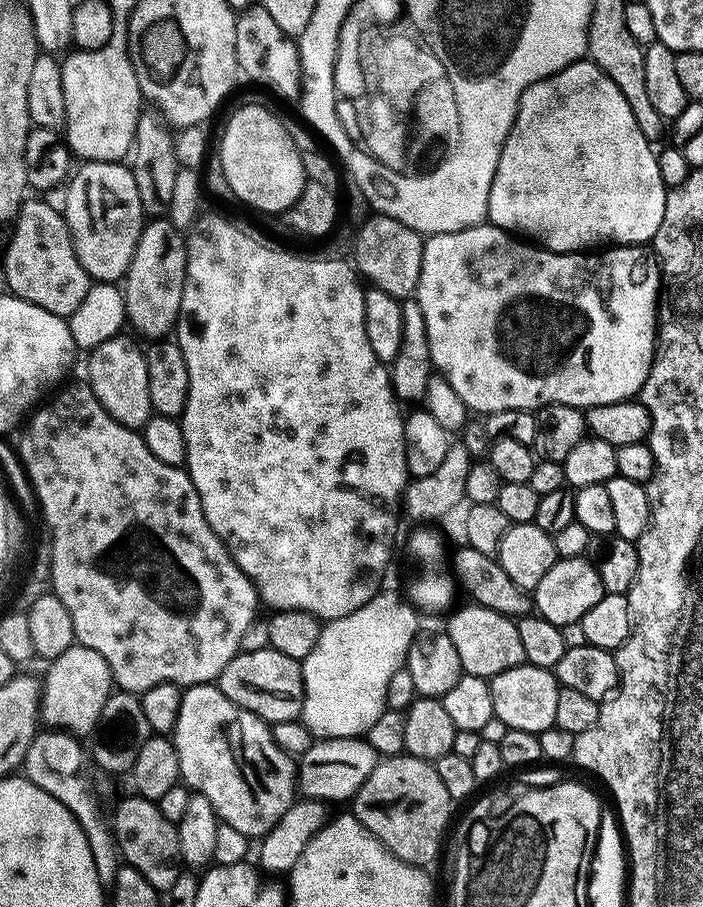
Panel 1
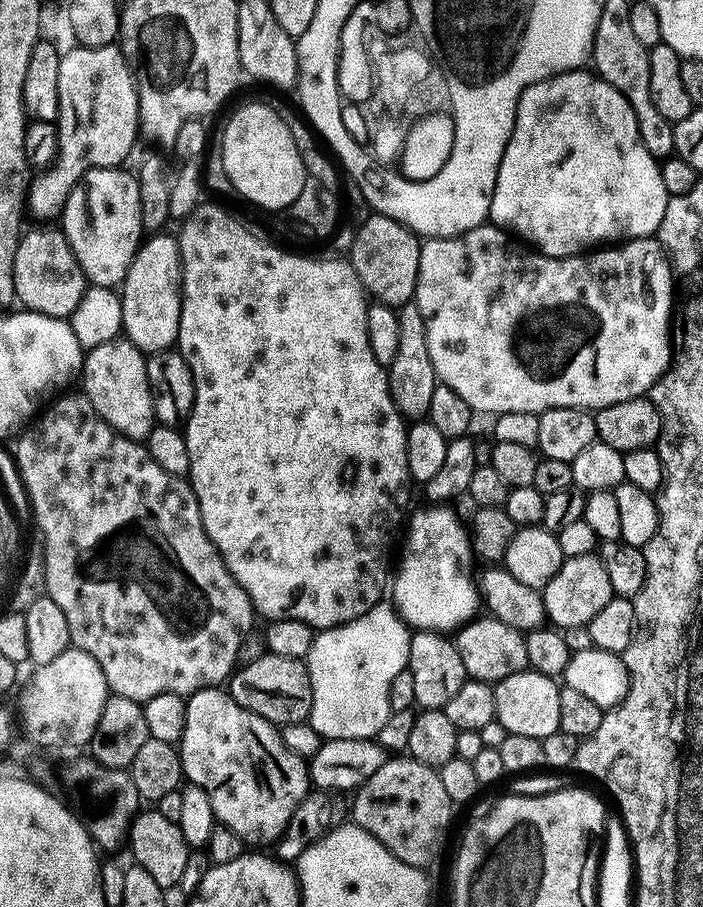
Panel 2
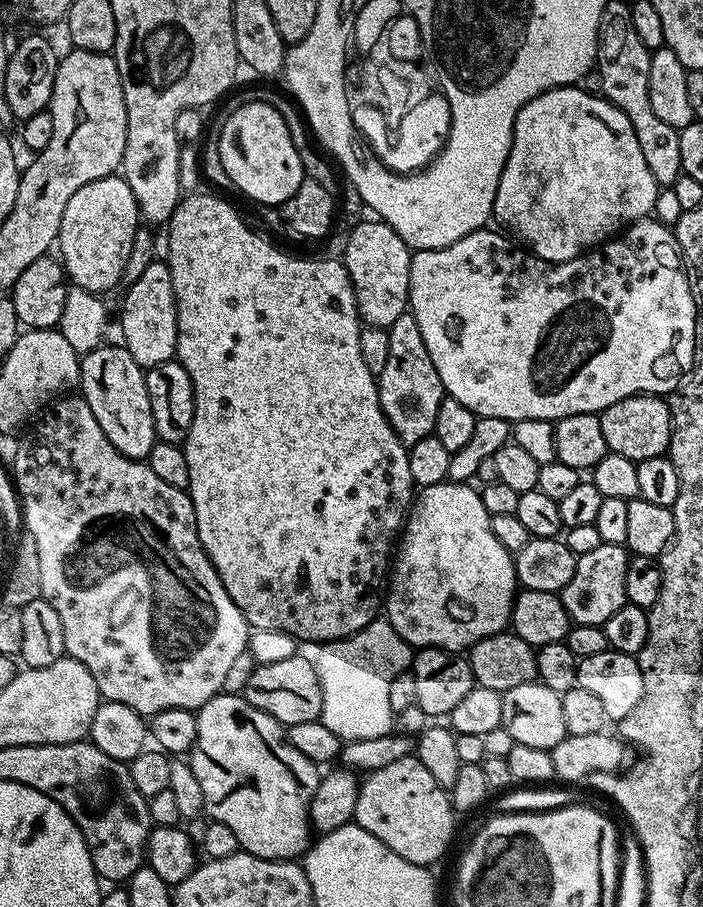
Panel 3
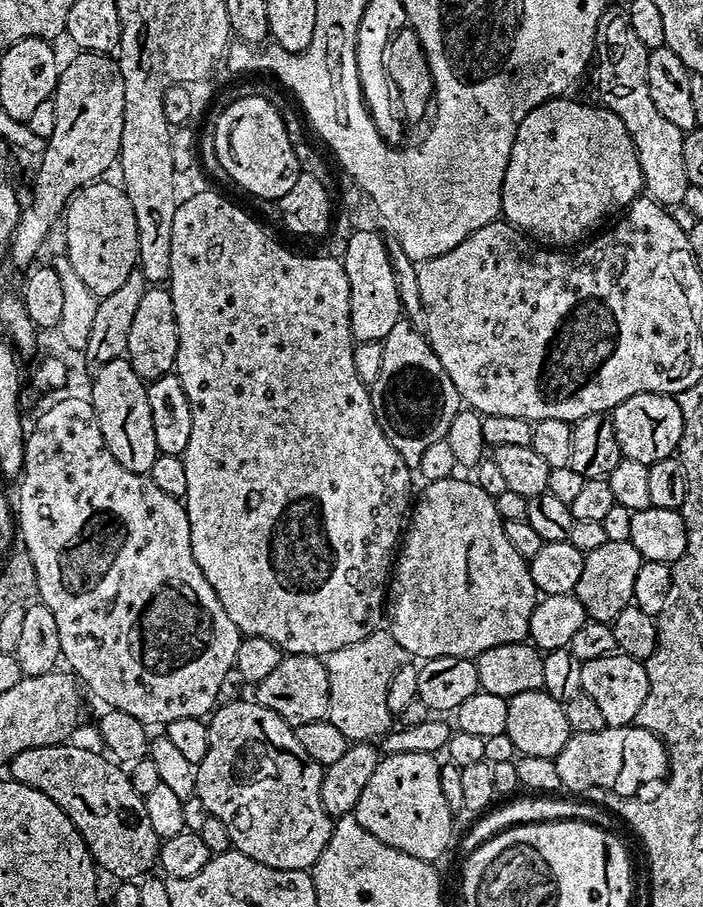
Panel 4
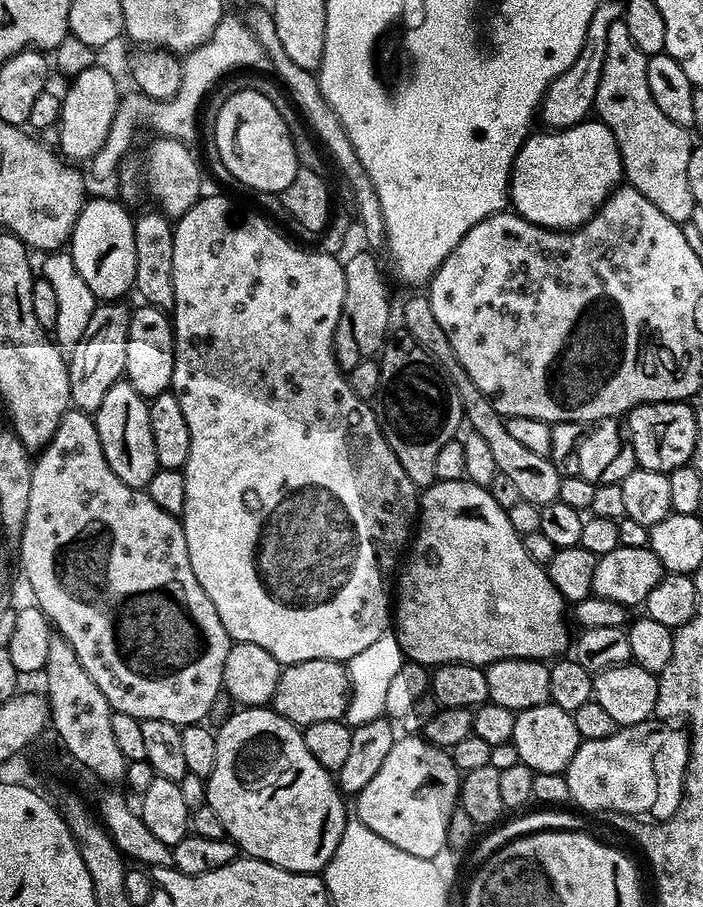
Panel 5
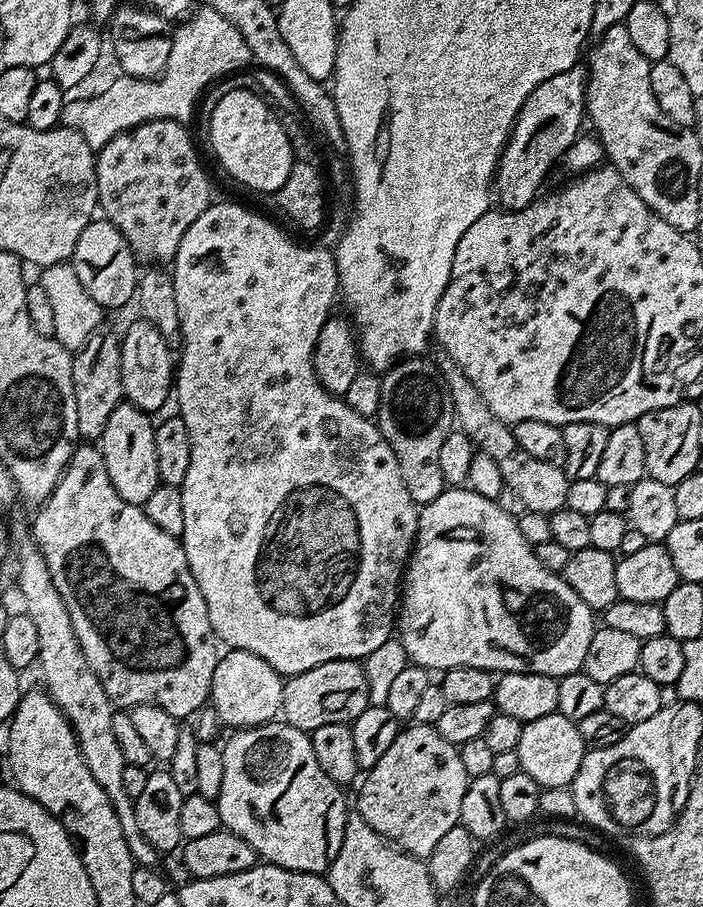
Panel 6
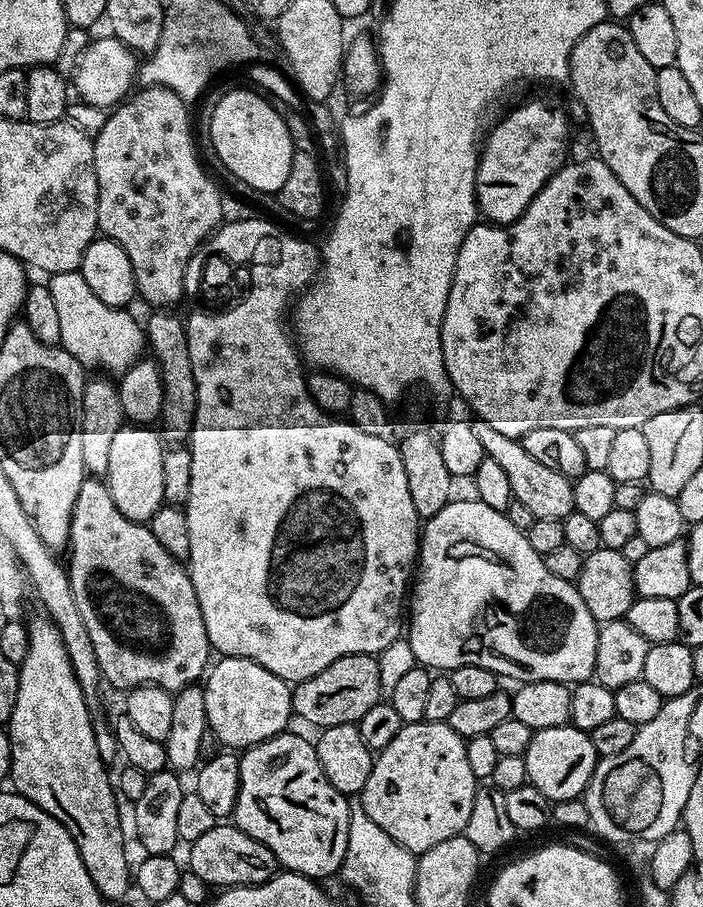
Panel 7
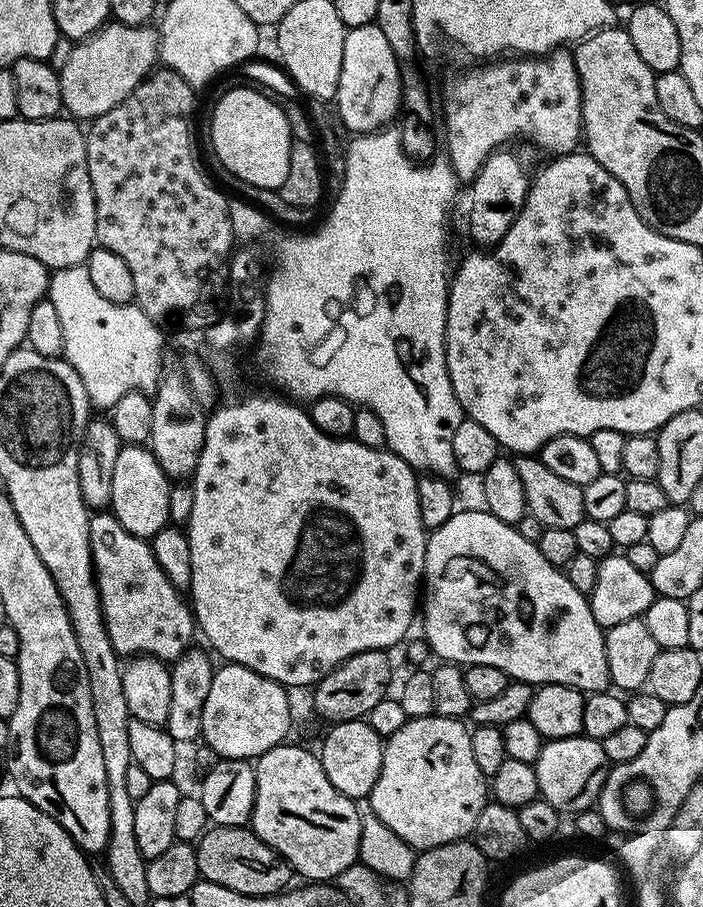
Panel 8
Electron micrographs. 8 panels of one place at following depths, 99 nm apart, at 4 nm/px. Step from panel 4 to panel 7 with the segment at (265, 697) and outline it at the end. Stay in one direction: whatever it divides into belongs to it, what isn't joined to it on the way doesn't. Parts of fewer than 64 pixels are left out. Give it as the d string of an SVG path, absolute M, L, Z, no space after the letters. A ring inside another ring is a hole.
M354 654L338 658L338 662L330 662L322 674L309 680L301 680L292 688L292 711L301 716L316 730L343 724L359 725L362 714L370 710L370 706L381 703L380 662L375 655Z

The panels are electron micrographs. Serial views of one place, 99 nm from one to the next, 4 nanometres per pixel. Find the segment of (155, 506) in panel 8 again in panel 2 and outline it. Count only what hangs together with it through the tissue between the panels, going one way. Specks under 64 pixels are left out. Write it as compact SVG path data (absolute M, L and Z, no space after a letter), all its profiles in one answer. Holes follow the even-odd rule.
M126 338L102 342L102 346L87 349L82 369L83 395L94 406L96 413L106 421L119 436L137 442L147 441L152 428L157 427L150 382L146 374L148 365L145 353Z

